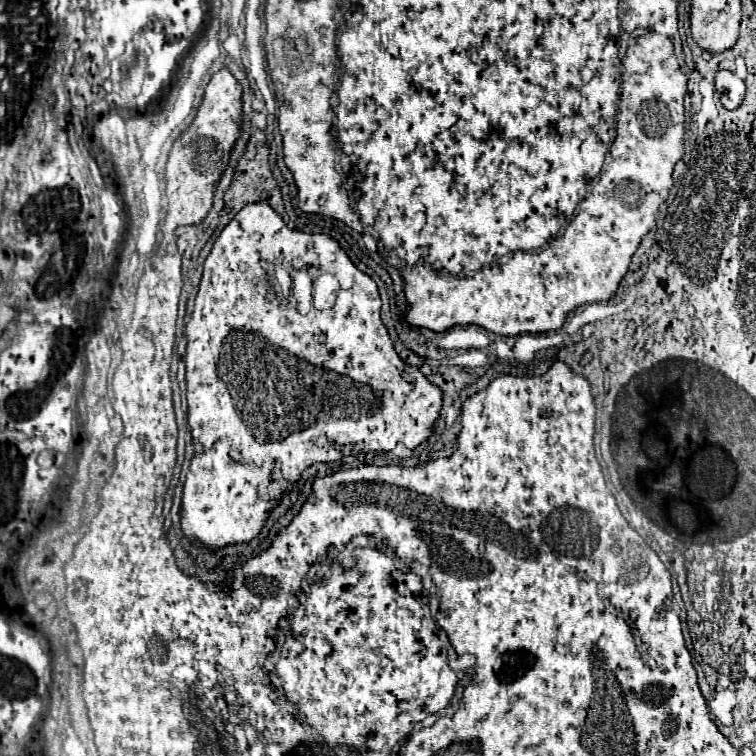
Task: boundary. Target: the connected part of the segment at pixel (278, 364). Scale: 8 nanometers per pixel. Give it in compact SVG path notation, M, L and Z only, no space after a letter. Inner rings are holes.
M255 202L247 204L243 210L237 212L237 216L223 228L219 238L215 240L209 256L203 264L203 278L199 284L199 292L195 298L195 308L191 314L191 320L185 328L187 334L187 347L185 356L186 365L186 399L189 404L187 420L191 428L193 442L203 444L205 452L195 454L183 484L183 498L181 498L181 530L189 538L189 542L197 548L207 550L219 550L229 544L245 544L251 542L265 526L271 510L277 506L277 500L285 490L291 490L291 486L301 478L301 474L317 462L337 462L343 456L349 454L361 454L361 452L389 452L399 442L405 444L409 450L417 448L421 442L425 442L433 434L433 424L439 418L443 392L439 386L431 384L417 366L405 364L399 354L395 352L393 340L389 338L389 332L381 320L381 298L377 284L371 276L363 274L347 256L347 252L341 248L341 244L331 238L329 234L307 234L299 230L291 230L283 218L267 204L267 202ZM295 258L303 260L303 270L317 278L323 274L329 274L333 280L329 284L321 284L321 294L313 294L313 304L307 314L301 314L297 310L297 304L291 304L291 298L285 296L279 288L279 282L275 278L275 270L281 268L287 262L293 262Z

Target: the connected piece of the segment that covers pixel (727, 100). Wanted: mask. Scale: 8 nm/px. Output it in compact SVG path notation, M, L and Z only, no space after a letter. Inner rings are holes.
M729 70L717 72L717 76L715 76L715 88L717 88L721 104L727 110L735 110L743 102L743 98L745 98L745 82L741 78L737 78Z

